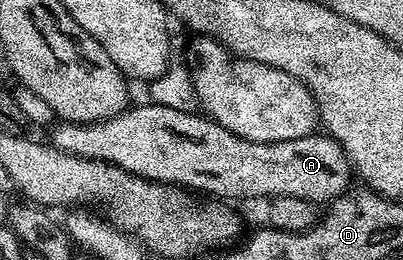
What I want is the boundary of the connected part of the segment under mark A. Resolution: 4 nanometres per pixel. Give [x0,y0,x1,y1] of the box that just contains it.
[49,102,353,206]

